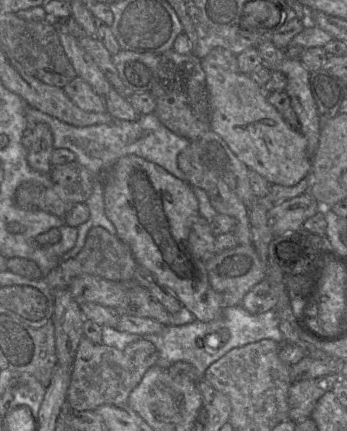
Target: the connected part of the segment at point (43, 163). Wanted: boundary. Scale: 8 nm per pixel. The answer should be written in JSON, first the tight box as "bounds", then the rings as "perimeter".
{"bounds":[28,123,54,173],"perimeter":[[[37,123],[29,127],[34,130],[34,141],[28,151],[28,164],[38,172],[50,173],[53,167],[51,154],[54,150],[52,132],[45,123]]]}

